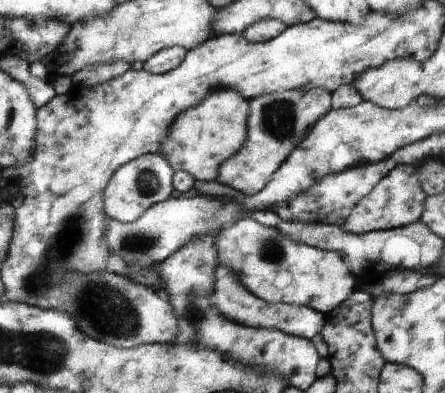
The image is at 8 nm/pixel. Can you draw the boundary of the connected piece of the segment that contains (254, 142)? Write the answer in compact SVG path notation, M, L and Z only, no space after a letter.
M322 88L276 91L249 100L248 133L240 151L220 165L218 179L245 196L256 195L272 181L273 175L310 129L332 109L332 93Z

